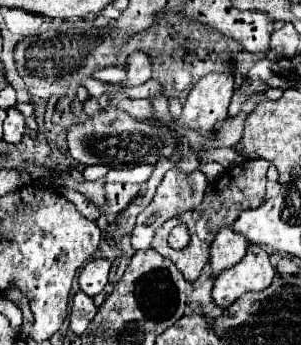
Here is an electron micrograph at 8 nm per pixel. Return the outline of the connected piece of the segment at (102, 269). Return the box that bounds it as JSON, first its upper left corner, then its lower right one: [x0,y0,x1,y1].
[78,260,112,296]

